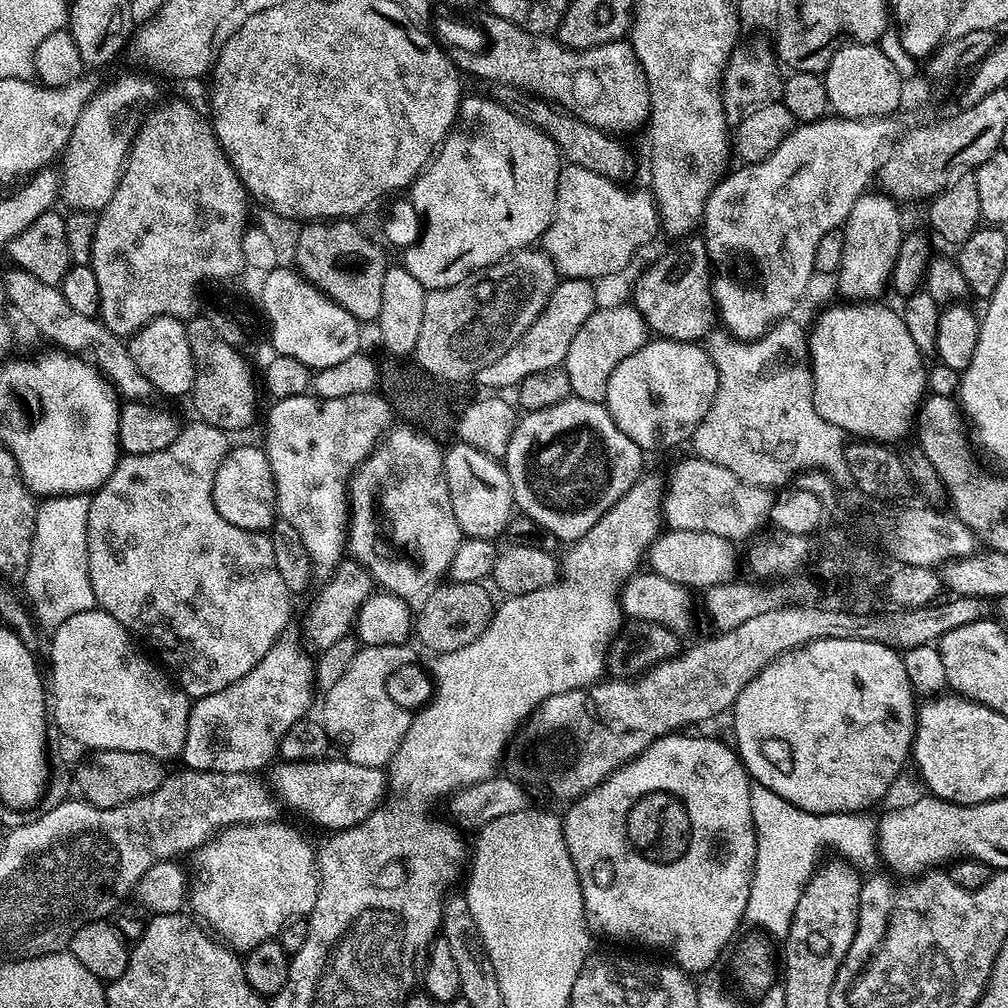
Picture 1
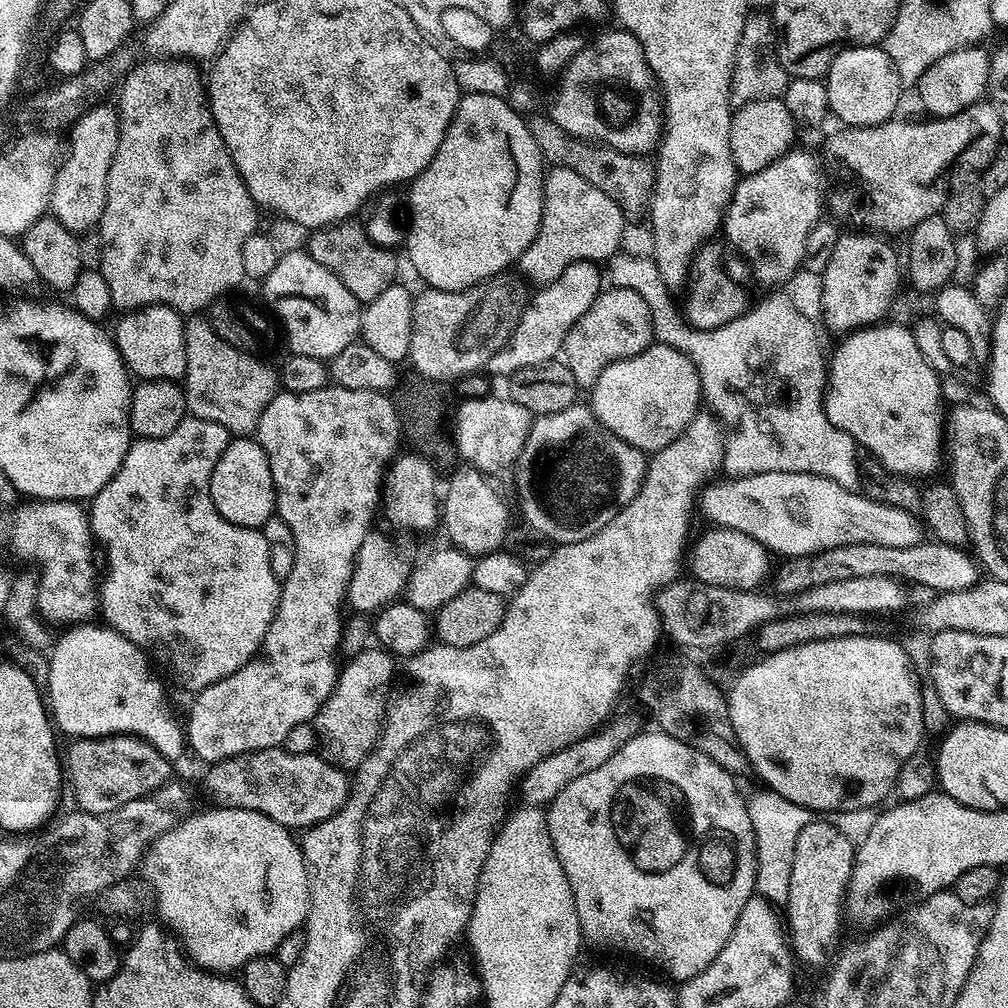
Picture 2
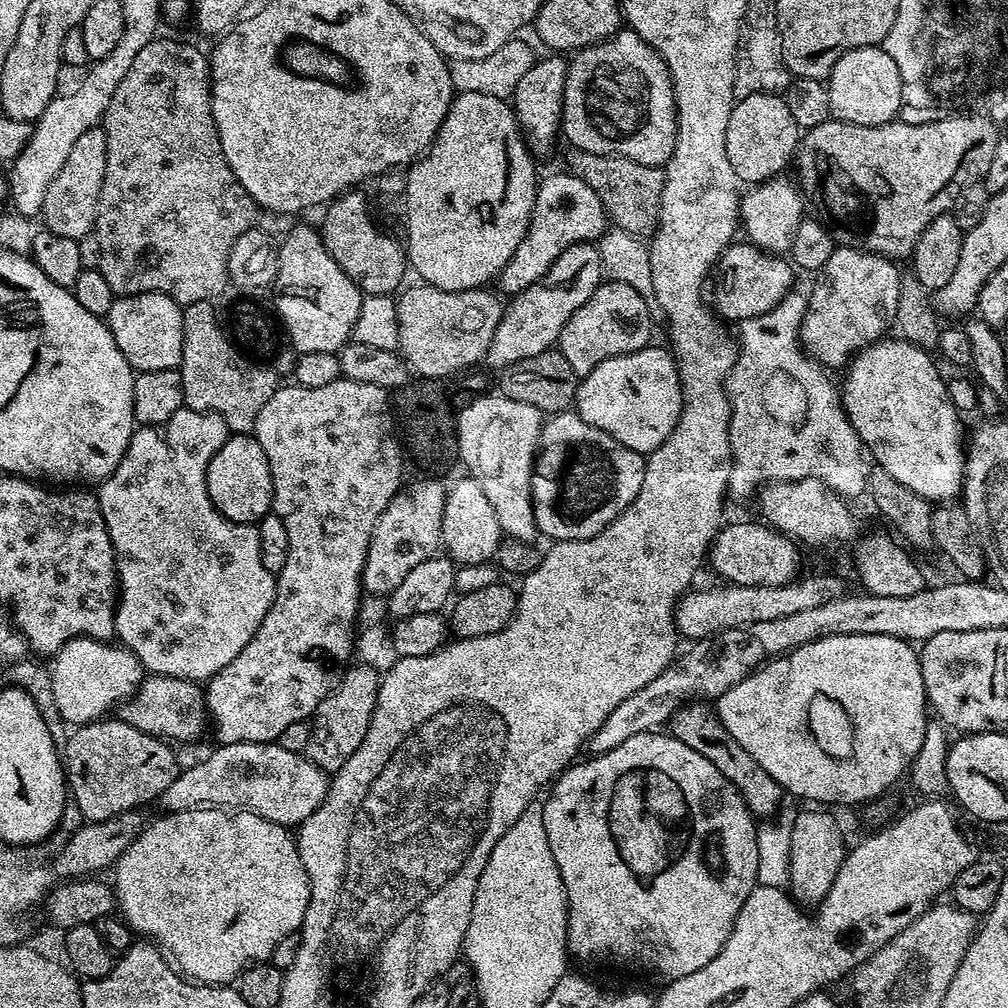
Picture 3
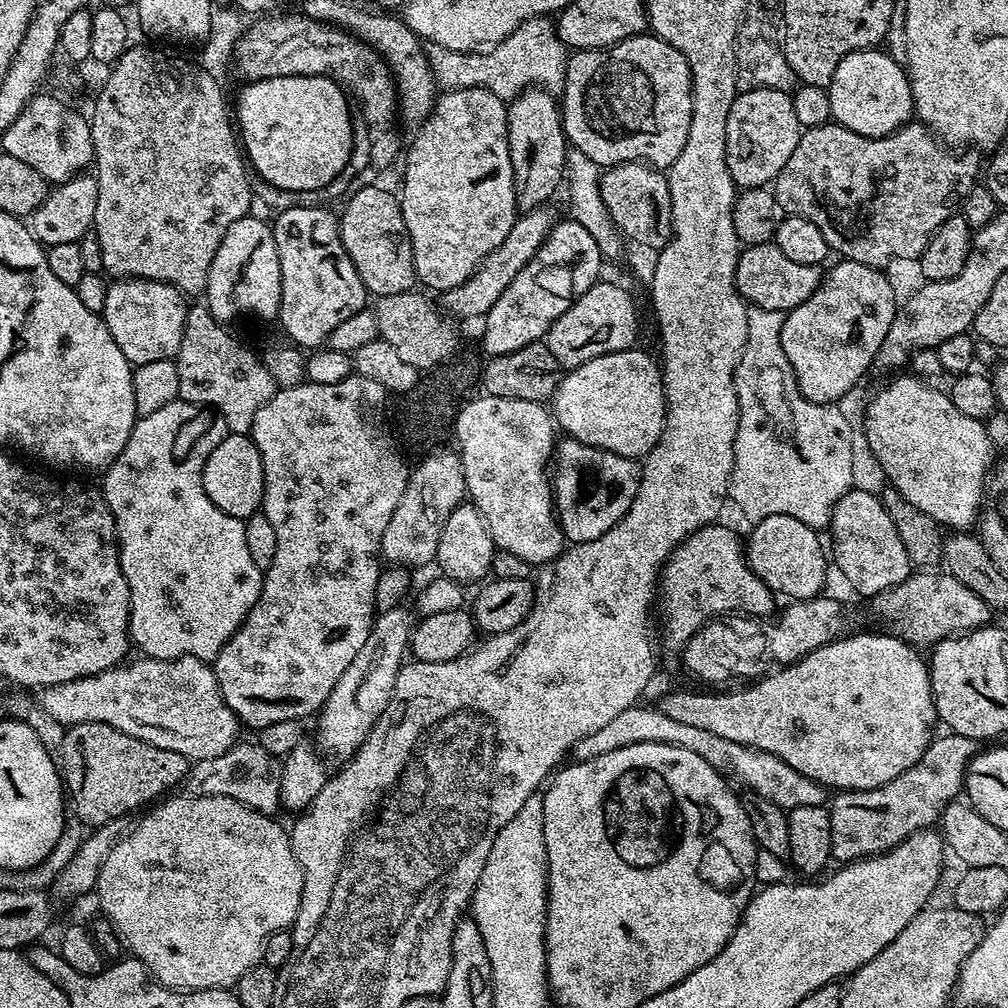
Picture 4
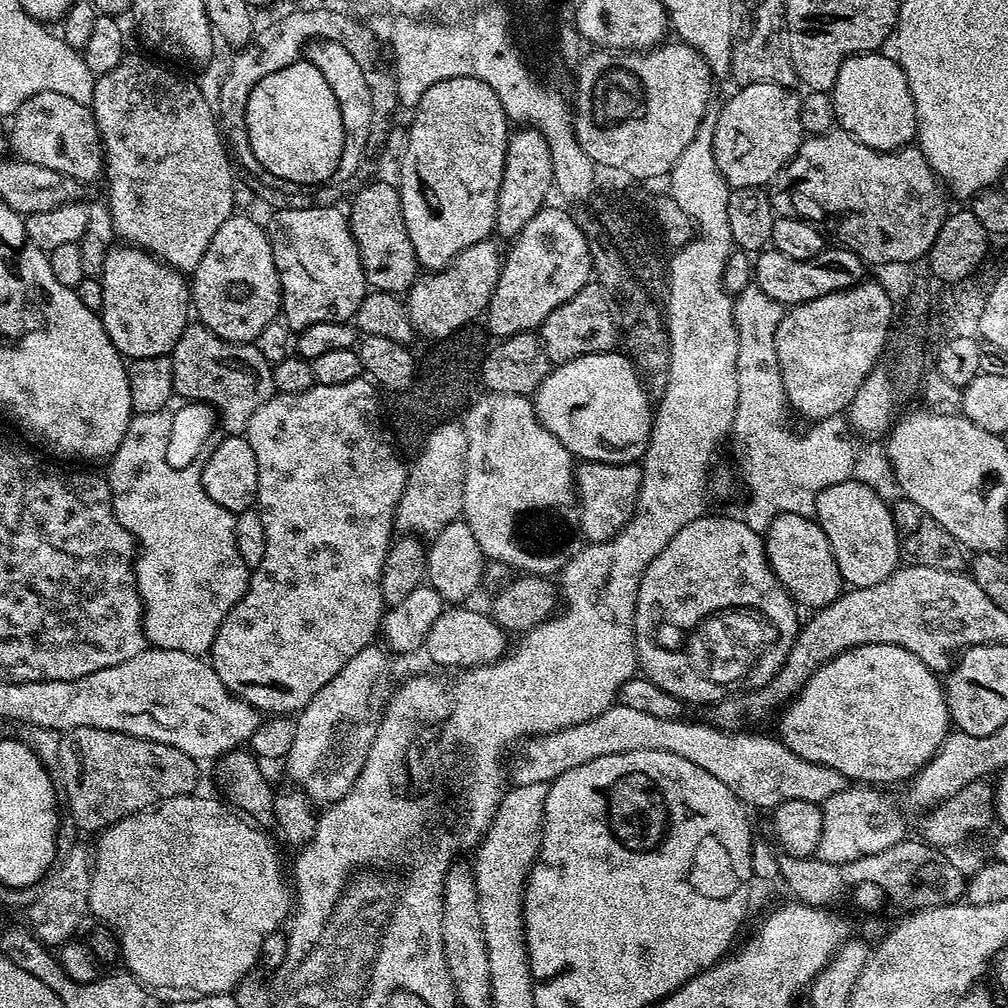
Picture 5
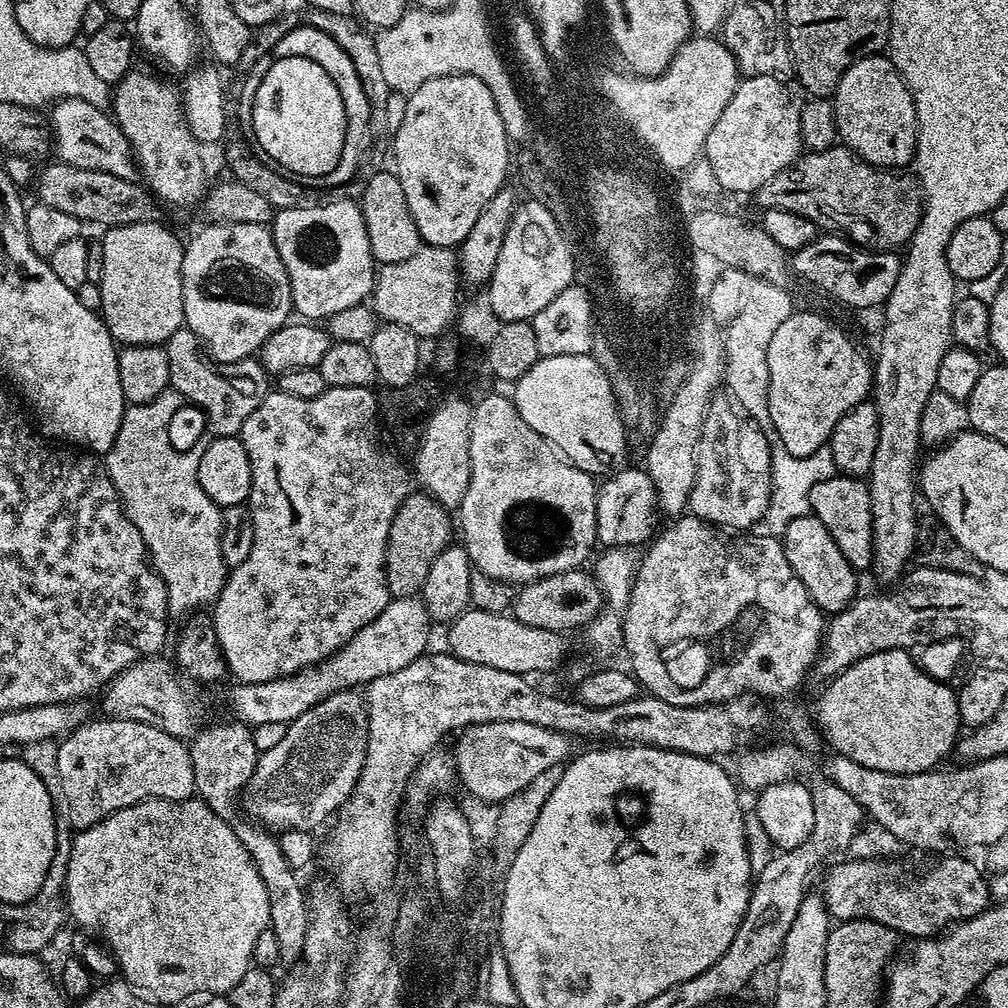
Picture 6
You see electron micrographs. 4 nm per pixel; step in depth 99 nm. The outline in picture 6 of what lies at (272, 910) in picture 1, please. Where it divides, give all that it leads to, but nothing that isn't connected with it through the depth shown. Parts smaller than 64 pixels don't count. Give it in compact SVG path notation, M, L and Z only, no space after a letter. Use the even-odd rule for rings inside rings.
M193 798L191 800L143 800L134 806L126 806L114 814L110 814L102 822L98 822L94 826L79 829L73 838L73 848L70 850L69 868L66 870L62 896L64 900L68 899L68 906L66 905L67 915L71 918L73 916L84 927L81 929L87 930L93 937L103 941L108 951L116 957L119 975L127 983L131 984L133 988L139 990L141 993L147 994L160 1006L164 1006L164 1004L176 1004L179 1000L188 1000L191 996L198 995L199 992L208 992L204 994L228 993L237 984L238 978L242 978L242 974L246 974L246 970L253 967L252 955L254 954L254 942L258 942L258 934L262 934L262 930L270 927L270 898L266 898L266 886L262 886L262 878L258 875L258 866L254 866L254 862L250 858L246 846L242 846L242 842L238 842L238 834L234 834L232 824L221 818L211 806L205 804L199 798Z

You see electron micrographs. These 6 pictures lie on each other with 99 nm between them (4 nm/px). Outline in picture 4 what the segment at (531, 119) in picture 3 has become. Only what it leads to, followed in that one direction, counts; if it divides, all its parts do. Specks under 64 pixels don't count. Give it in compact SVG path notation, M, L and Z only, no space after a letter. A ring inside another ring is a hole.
M525 90L507 105L510 166L514 170L516 206L521 213L547 205L566 176L570 145L564 135L562 108L557 97L543 90Z

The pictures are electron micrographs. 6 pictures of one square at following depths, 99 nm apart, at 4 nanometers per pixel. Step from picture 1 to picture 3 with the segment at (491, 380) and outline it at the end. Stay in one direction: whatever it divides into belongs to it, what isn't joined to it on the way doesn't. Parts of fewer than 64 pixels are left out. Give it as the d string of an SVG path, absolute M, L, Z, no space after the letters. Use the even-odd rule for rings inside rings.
M595 243L571 244L569 248L562 250L554 266L550 266L548 273L537 284L515 293L507 301L502 322L498 322L498 330L494 330L494 338L488 347L486 364L493 370L509 368L514 362L522 362L522 358L534 358L534 354L549 351L559 341L562 326L566 326L570 314L574 314L574 310L578 310L578 306L582 306L582 302L586 302L586 298L590 298L590 294L594 294L601 283L600 249Z

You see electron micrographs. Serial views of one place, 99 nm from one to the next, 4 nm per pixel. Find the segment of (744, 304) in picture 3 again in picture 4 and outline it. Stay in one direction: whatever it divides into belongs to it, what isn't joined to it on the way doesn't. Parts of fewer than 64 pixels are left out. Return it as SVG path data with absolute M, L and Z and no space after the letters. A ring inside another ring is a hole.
M772 242L745 247L736 264L736 290L753 308L787 314L802 306L802 302L806 302L806 298L810 298L821 284L821 265L802 266L802 262L793 262Z

